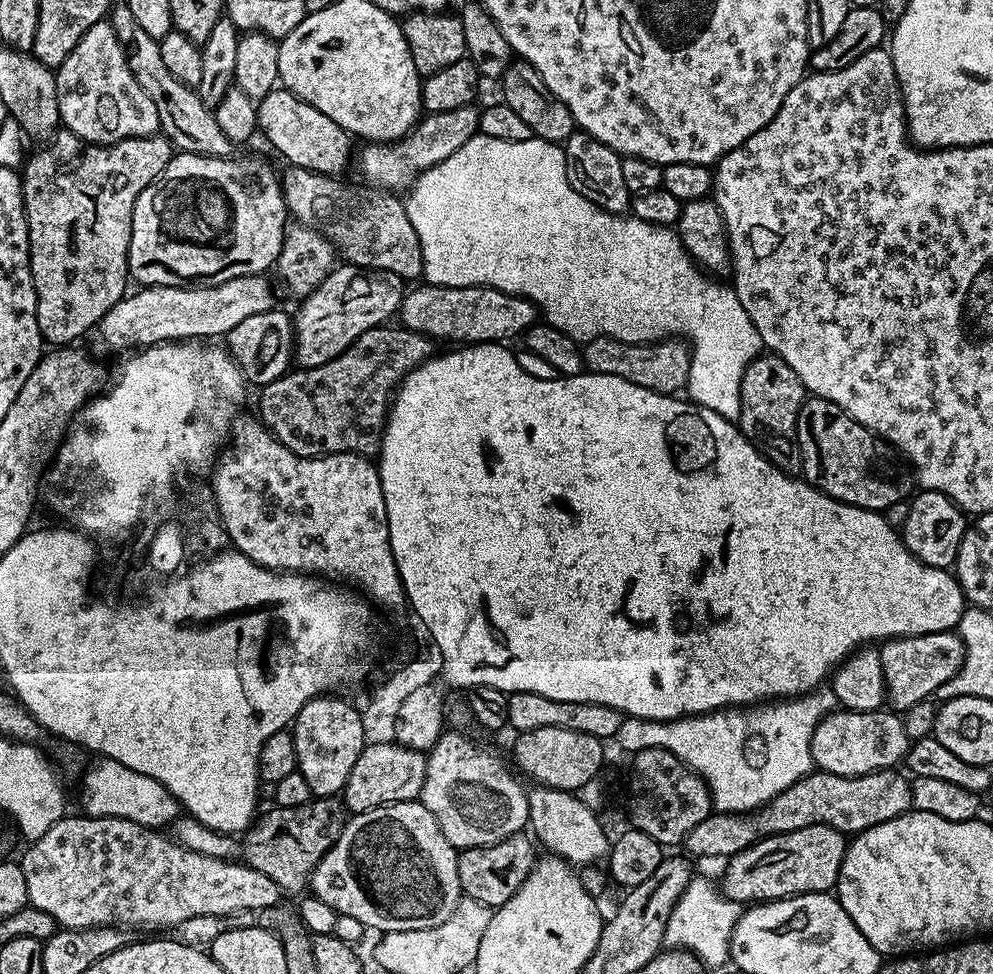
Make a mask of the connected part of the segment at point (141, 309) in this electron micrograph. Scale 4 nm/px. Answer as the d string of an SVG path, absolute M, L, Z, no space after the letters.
M264 274L230 278L230 282L205 288L137 287L136 293L133 291L125 295L123 300L100 319L100 340L110 351L120 352L123 348L135 349L137 346L227 337L228 332L238 326L238 322L273 307L272 288L268 285L268 278Z

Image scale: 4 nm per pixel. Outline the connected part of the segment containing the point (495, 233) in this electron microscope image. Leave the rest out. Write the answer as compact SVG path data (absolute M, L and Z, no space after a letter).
M479 134L471 136L461 148L456 148L454 154L450 154L450 158L427 168L412 187L407 189L403 202L406 214L410 218L410 226L414 226L414 234L418 234L418 242L422 246L423 279L427 283L441 284L447 288L479 284L486 288L502 290L506 294L521 296L536 305L539 315L547 323L553 324L558 330L566 333L571 340L577 342L587 342L595 336L613 336L614 339L627 344L651 344L663 342L669 338L687 338L690 341L692 354L692 361L688 367L687 399L706 410L714 410L722 414L722 418L733 422L739 421L740 387L744 371L748 364L761 355L762 345L754 322L750 322L750 314L746 314L742 302L738 302L735 288L701 271L672 228L642 222L637 216L631 214L606 212L594 206L594 202L582 198L582 194L578 194L578 190L574 190L574 186L570 186L568 181L568 167L561 145L535 138L522 142L502 142L502 138L490 138Z

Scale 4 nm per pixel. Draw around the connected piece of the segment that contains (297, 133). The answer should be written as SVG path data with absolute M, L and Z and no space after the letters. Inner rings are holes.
M283 86L275 87L272 92L258 101L256 123L262 136L264 132L265 138L288 159L287 163L291 167L320 172L323 176L336 176L347 166L348 159L351 156L353 159L354 148L352 152L352 143L354 143L354 140L348 131L342 126L338 126L338 122L333 122L331 118L326 118L326 114L322 114L322 110L314 110L314 106L302 102L293 92L289 92Z

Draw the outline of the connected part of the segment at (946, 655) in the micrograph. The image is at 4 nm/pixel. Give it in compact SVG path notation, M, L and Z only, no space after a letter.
M955 631L931 632L921 636L896 636L879 645L880 661L884 667L886 700L897 713L934 697L944 682L954 678L963 664L964 646Z

